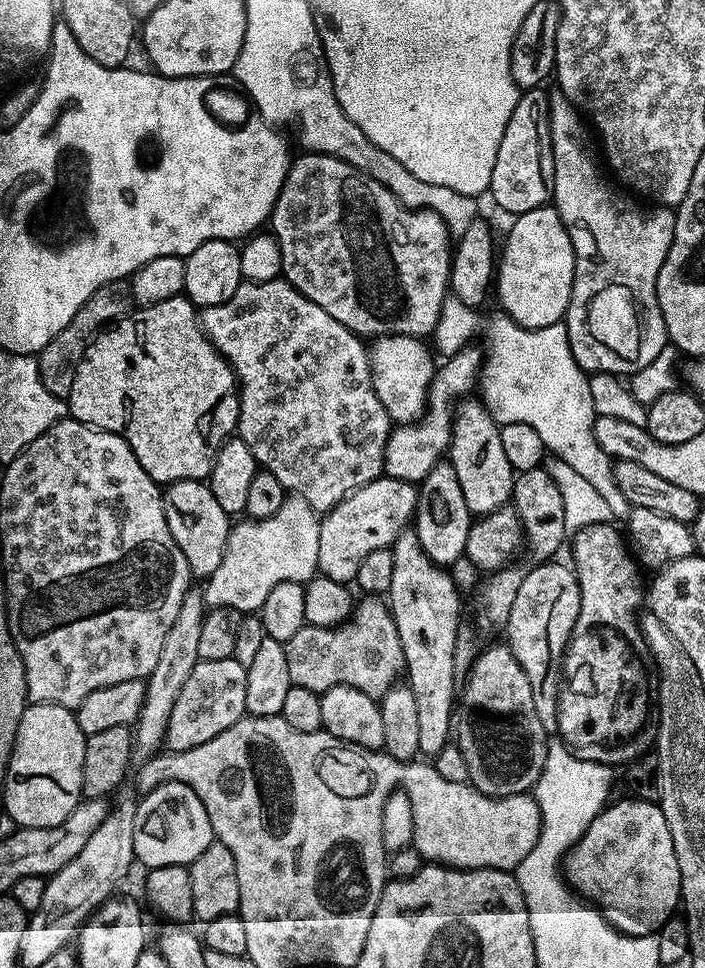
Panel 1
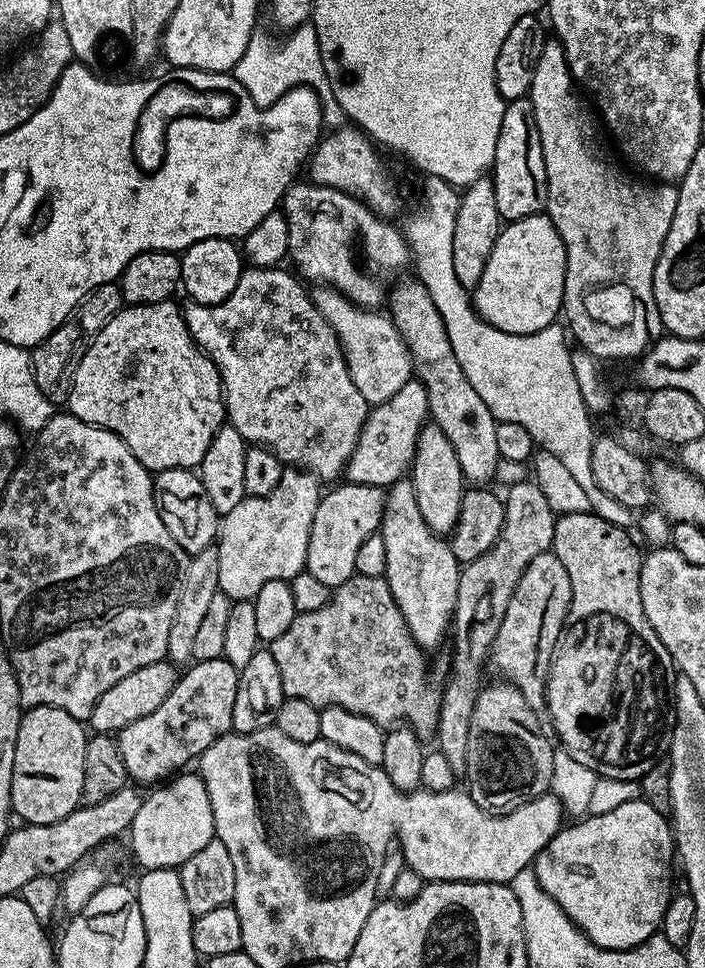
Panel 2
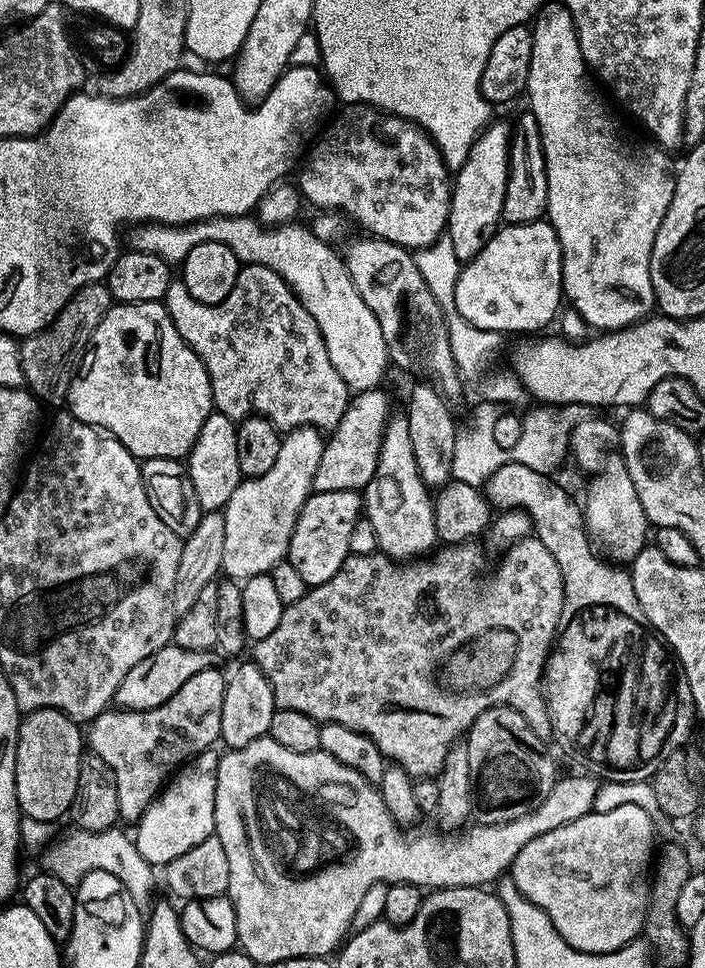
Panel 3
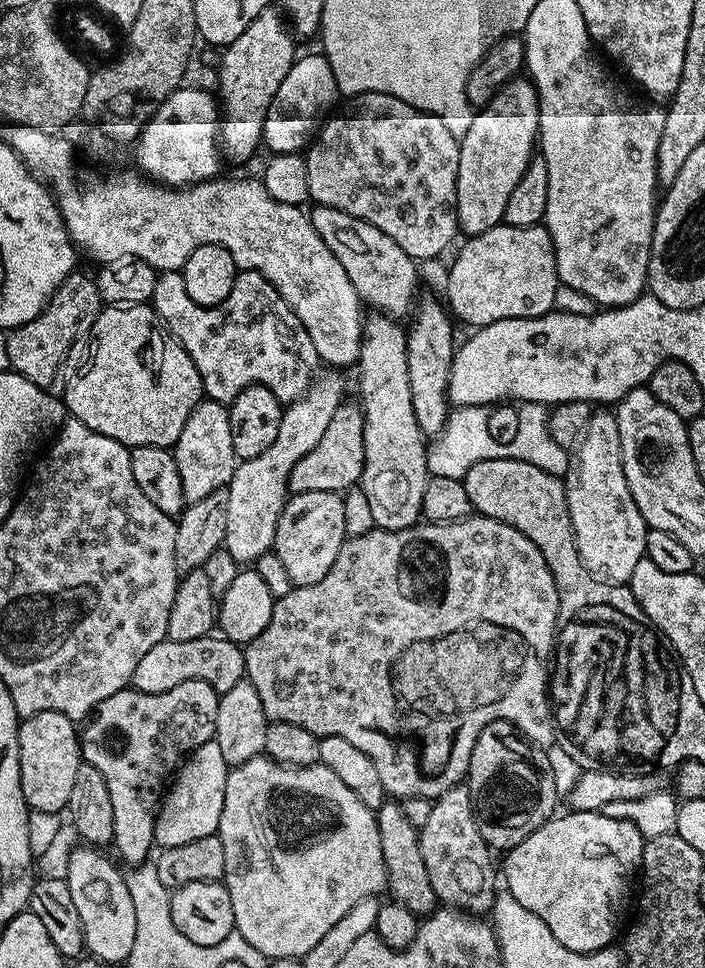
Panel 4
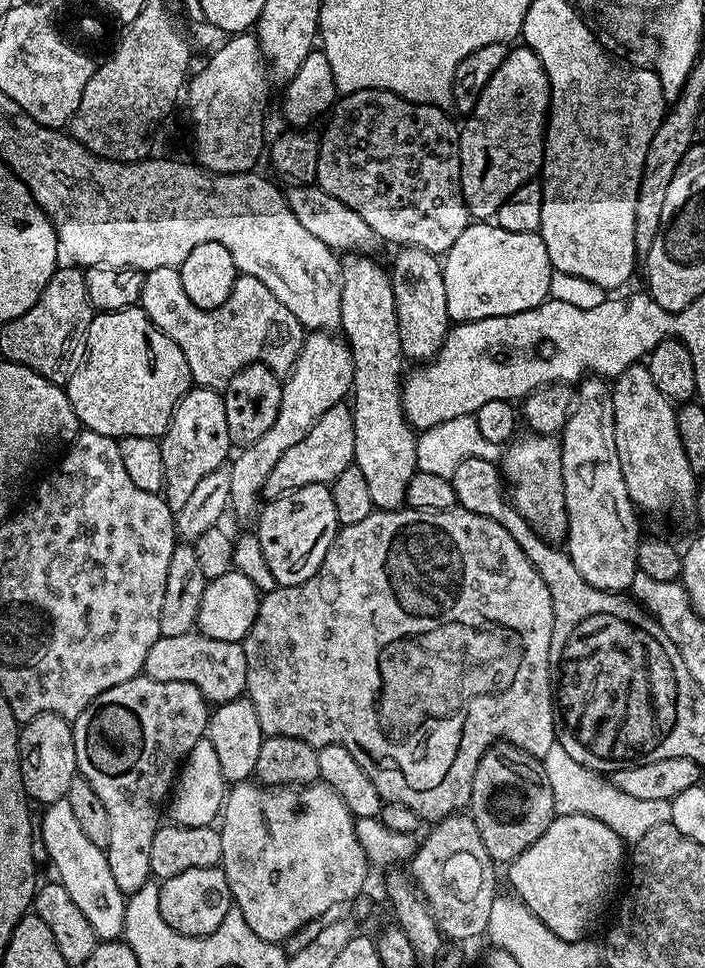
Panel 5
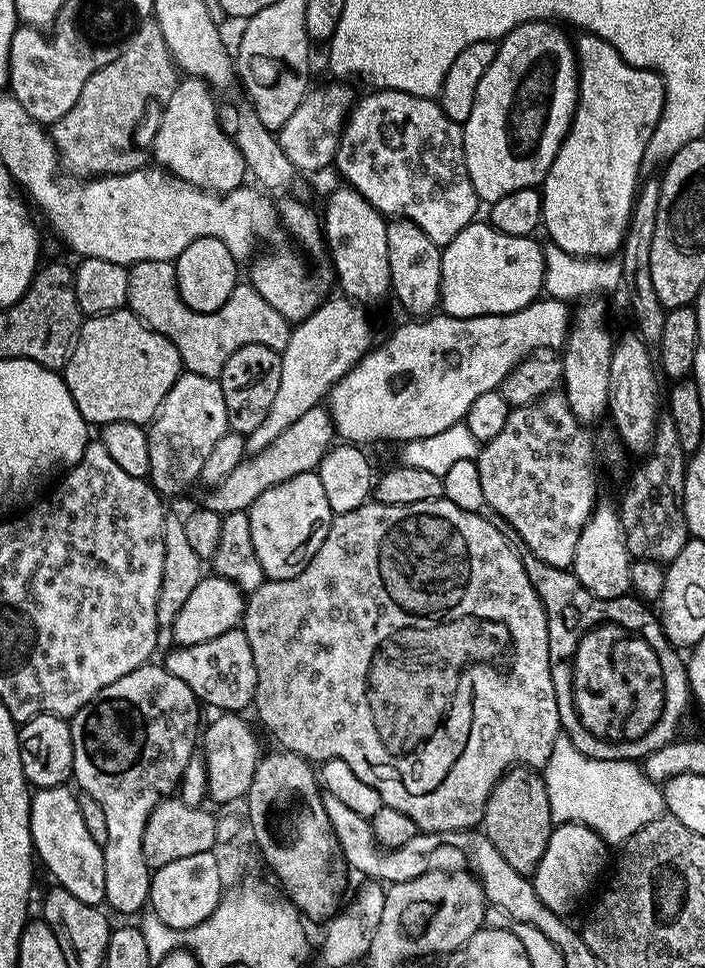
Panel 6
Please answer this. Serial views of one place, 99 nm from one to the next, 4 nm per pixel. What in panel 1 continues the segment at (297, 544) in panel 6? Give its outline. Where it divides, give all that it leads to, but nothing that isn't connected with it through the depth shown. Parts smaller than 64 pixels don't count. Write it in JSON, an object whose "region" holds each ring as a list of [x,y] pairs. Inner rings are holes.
{"region":[[[381,474],[323,513],[318,534],[319,575],[339,584],[355,581],[362,558],[374,550],[389,547],[409,527],[416,514],[417,495],[417,485]]]}

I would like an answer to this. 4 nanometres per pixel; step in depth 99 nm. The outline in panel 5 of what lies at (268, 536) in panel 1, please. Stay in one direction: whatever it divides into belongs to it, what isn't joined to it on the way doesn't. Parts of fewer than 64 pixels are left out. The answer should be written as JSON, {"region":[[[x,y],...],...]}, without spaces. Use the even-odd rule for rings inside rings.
{"region":[[[312,330],[304,337],[304,345],[296,359],[296,365],[292,367],[286,379],[283,381],[282,406],[278,406],[278,418],[274,418],[274,426],[258,438],[249,448],[239,449],[231,461],[230,467],[230,508],[240,516],[248,516],[257,511],[262,500],[262,489],[270,470],[274,468],[274,462],[290,450],[330,410],[330,406],[341,403],[351,393],[352,375],[352,351],[347,343],[339,335],[328,330]]]}

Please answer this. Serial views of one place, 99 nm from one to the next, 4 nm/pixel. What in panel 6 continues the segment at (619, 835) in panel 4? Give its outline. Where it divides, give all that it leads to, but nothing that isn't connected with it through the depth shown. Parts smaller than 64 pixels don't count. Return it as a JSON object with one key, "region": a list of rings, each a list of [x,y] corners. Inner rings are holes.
{"region":[[[556,824],[550,834],[550,842],[546,842],[546,854],[542,854],[535,872],[530,876],[538,898],[542,898],[542,904],[550,906],[552,912],[568,914],[568,911],[595,886],[596,879],[604,868],[604,851],[606,851],[604,839],[594,830],[581,824]]]}

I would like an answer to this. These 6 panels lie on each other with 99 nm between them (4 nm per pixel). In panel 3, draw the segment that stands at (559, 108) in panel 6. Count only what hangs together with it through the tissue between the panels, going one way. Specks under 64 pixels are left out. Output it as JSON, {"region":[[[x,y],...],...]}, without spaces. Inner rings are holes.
{"region":[[[489,123],[474,142],[466,162],[455,173],[452,201],[446,235],[454,246],[454,253],[462,262],[474,257],[490,242],[502,220],[502,202],[506,198],[508,181],[508,151],[512,148],[512,128]]]}

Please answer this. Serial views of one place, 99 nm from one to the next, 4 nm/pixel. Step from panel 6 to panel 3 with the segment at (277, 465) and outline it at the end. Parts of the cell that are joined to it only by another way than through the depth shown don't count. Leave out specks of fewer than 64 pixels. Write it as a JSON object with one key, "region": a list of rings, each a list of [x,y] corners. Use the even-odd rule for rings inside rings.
{"region":[[[383,387],[371,388],[365,392],[357,392],[351,397],[346,414],[338,422],[338,426],[331,429],[330,435],[325,439],[322,459],[318,462],[318,470],[314,470],[312,486],[318,492],[333,492],[334,490],[362,490],[374,478],[374,470],[378,466],[378,454],[384,437],[384,427],[388,425],[390,409],[388,409],[388,396]]]}

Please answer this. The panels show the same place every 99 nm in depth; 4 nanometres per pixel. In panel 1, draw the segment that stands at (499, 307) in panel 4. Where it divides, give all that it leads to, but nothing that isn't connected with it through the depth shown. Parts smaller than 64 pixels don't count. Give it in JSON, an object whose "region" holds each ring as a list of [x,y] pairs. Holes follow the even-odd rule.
{"region":[[[545,206],[529,212],[519,213],[515,217],[512,229],[504,240],[504,248],[499,249],[498,263],[494,271],[494,296],[500,299],[503,315],[508,316],[516,324],[524,328],[542,328],[565,319],[574,282],[574,250],[570,242],[570,234],[556,213],[555,207]]]}

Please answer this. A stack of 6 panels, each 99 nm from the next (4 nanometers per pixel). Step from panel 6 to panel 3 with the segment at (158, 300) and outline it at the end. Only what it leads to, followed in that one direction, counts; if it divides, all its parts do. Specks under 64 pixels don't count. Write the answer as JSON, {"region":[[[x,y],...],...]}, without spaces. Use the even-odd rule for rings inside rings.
{"region":[[[244,264],[234,290],[230,290],[228,297],[217,304],[198,302],[190,290],[186,290],[183,279],[174,278],[162,303],[178,334],[182,334],[190,350],[194,350],[206,366],[215,411],[226,414],[226,418],[239,422],[248,416],[265,416],[277,430],[287,434],[293,428],[334,429],[342,414],[346,414],[350,389],[346,382],[342,382],[338,370],[334,370],[330,354],[326,354],[326,342],[314,318],[310,318],[283,276],[274,270],[261,264]]]}

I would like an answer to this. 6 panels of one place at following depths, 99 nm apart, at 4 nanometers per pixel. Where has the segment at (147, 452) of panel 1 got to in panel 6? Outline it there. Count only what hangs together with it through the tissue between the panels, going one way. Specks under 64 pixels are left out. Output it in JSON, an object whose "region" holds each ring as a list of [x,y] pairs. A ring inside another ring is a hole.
{"region":[[[121,310],[89,316],[80,327],[78,342],[62,369],[70,398],[89,425],[114,422],[147,425],[156,417],[170,386],[180,377],[182,365],[174,342],[147,328],[133,312]]]}

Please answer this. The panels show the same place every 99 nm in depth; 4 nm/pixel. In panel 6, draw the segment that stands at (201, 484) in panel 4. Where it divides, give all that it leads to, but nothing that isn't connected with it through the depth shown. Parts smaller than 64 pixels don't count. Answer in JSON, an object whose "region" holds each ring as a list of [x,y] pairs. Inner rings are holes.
{"region":[[[187,370],[181,371],[146,431],[150,442],[148,476],[152,487],[164,498],[182,495],[191,480],[200,480],[200,471],[202,466],[206,466],[206,458],[210,458],[218,438],[229,431],[226,398],[222,398],[219,379]]]}

